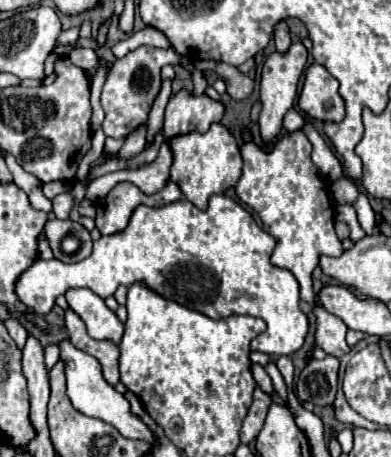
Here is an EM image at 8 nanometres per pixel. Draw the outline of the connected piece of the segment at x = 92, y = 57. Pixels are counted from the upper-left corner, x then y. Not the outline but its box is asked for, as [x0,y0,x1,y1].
[69,47,98,71]

